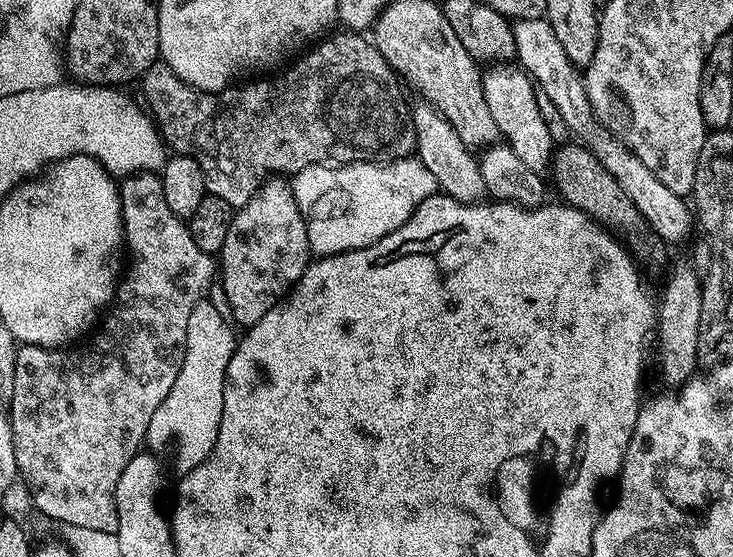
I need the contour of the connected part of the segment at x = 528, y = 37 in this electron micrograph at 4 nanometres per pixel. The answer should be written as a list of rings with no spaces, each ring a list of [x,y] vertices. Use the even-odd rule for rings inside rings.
[[[547,19],[515,21],[512,24],[512,33],[519,67],[535,81],[543,95],[544,92],[548,95],[549,102],[556,107],[556,112],[564,119],[565,126],[570,131],[577,132],[580,135],[577,136],[579,143],[590,149],[598,162],[602,162],[602,166],[606,166],[606,170],[614,174],[618,186],[626,190],[630,202],[634,202],[634,206],[638,206],[638,210],[644,215],[649,229],[654,230],[665,245],[678,243],[691,230],[692,224],[694,228],[693,209],[686,203],[685,197],[674,194],[674,190],[669,190],[667,186],[662,186],[660,179],[630,149],[613,139],[601,127],[592,112],[581,69],[572,64],[570,58],[566,58],[566,50],[562,50],[562,45]]]

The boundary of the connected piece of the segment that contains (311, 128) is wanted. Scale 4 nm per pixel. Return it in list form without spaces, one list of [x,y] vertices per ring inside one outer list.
[[[340,30],[337,36],[331,36],[321,39],[313,52],[305,51],[297,64],[289,63],[281,76],[256,78],[253,84],[229,86],[222,92],[198,90],[182,82],[162,62],[144,71],[138,87],[144,91],[143,103],[160,139],[173,153],[196,157],[204,171],[209,196],[222,198],[222,202],[235,210],[250,202],[260,185],[273,174],[295,174],[311,164],[368,162],[368,148],[376,148],[388,140],[390,126],[386,124],[392,120],[394,98],[402,91],[398,74],[371,39],[363,40],[360,37],[363,35],[352,30]]]

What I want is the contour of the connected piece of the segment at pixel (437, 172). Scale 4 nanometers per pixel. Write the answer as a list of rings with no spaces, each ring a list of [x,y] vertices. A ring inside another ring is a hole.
[[[419,102],[410,108],[410,123],[416,131],[415,155],[434,174],[436,187],[443,195],[453,196],[463,204],[474,204],[485,199],[486,193],[482,182],[482,170],[479,159],[469,149],[465,148],[462,138],[450,126],[450,122],[431,103]]]

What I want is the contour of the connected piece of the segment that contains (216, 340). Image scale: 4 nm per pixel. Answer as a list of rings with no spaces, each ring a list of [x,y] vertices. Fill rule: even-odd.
[[[207,302],[196,304],[194,310],[190,310],[190,322],[186,322],[186,346],[178,378],[174,378],[174,386],[170,386],[170,392],[166,398],[162,398],[158,410],[154,410],[154,418],[150,418],[147,447],[153,453],[160,454],[172,440],[172,456],[176,459],[177,473],[180,474],[189,472],[206,460],[218,438],[222,422],[224,375],[232,351],[238,343],[237,333],[232,333],[233,325],[221,312]]]

